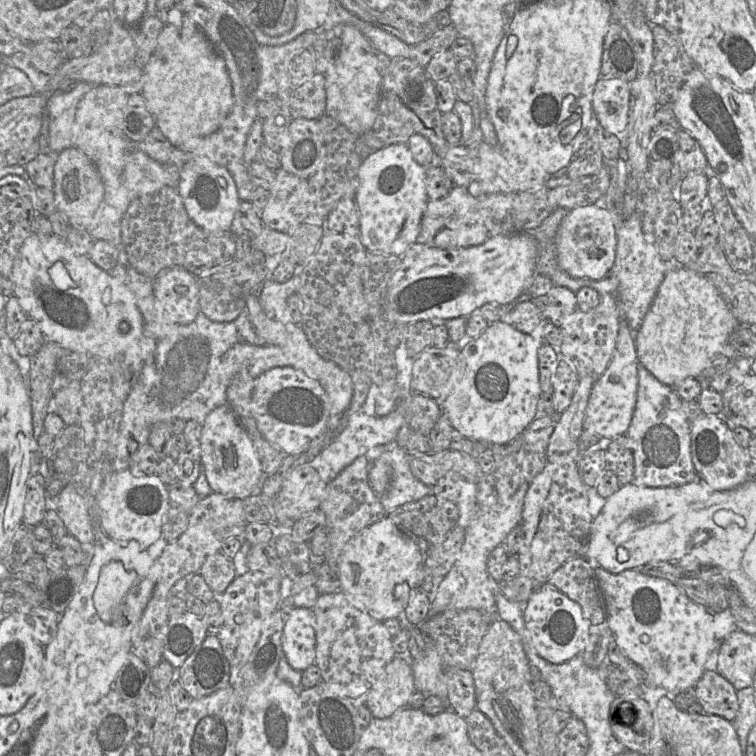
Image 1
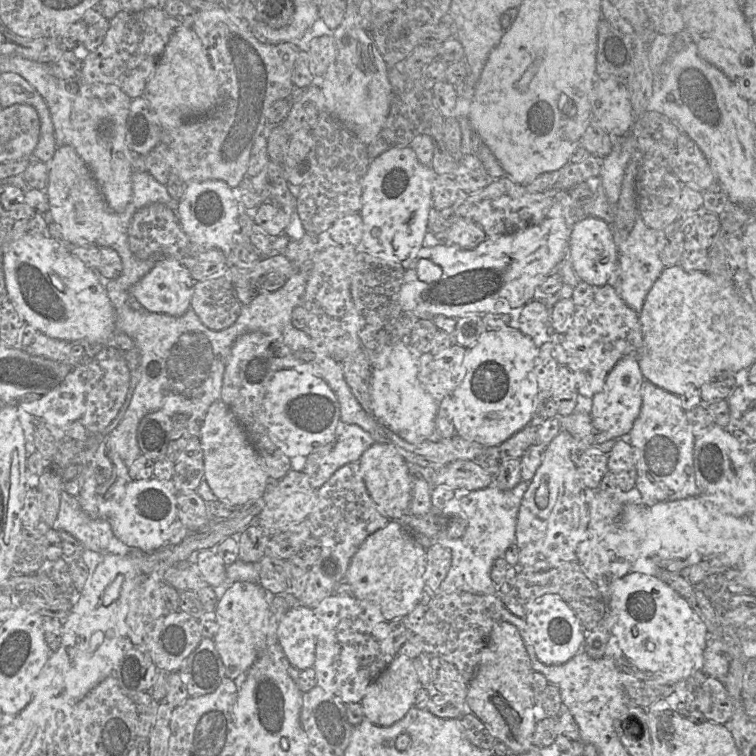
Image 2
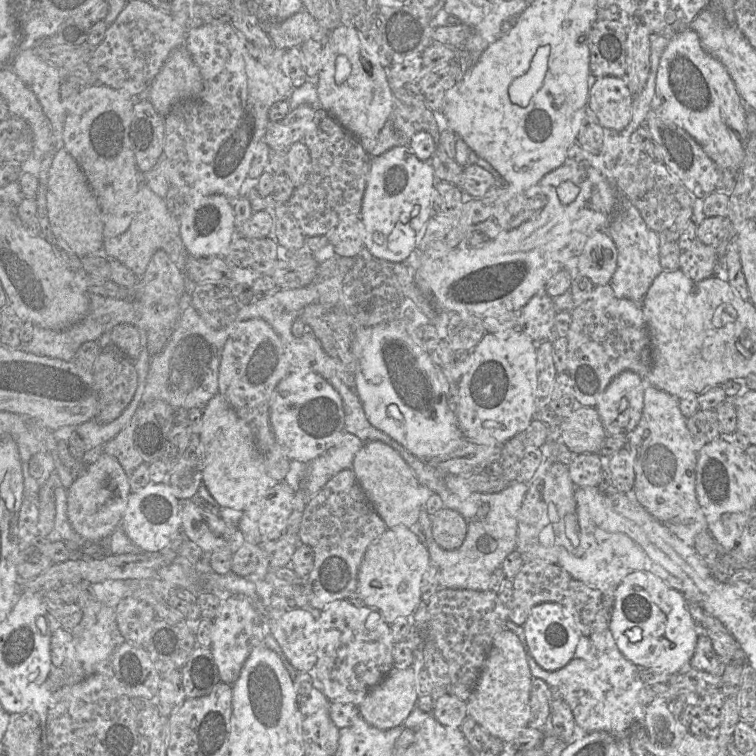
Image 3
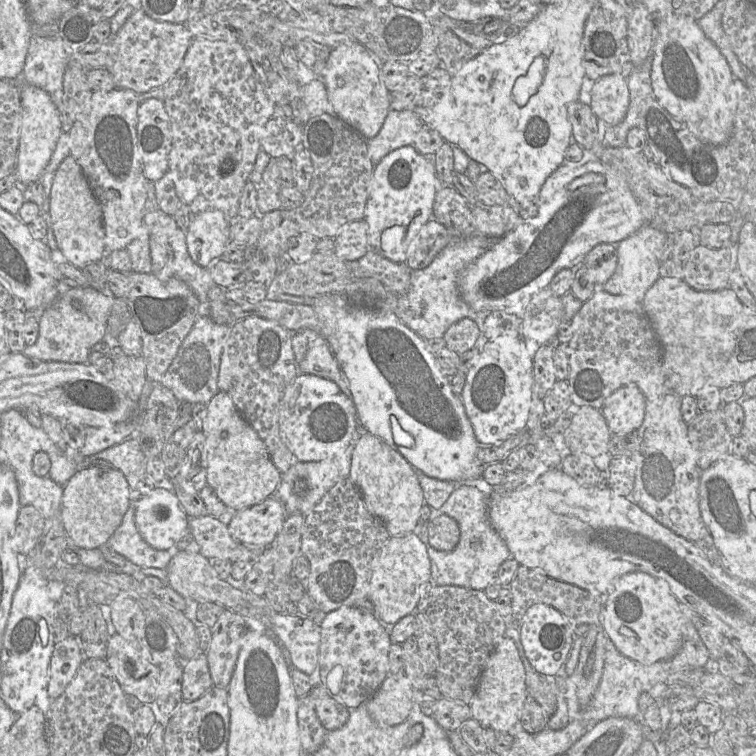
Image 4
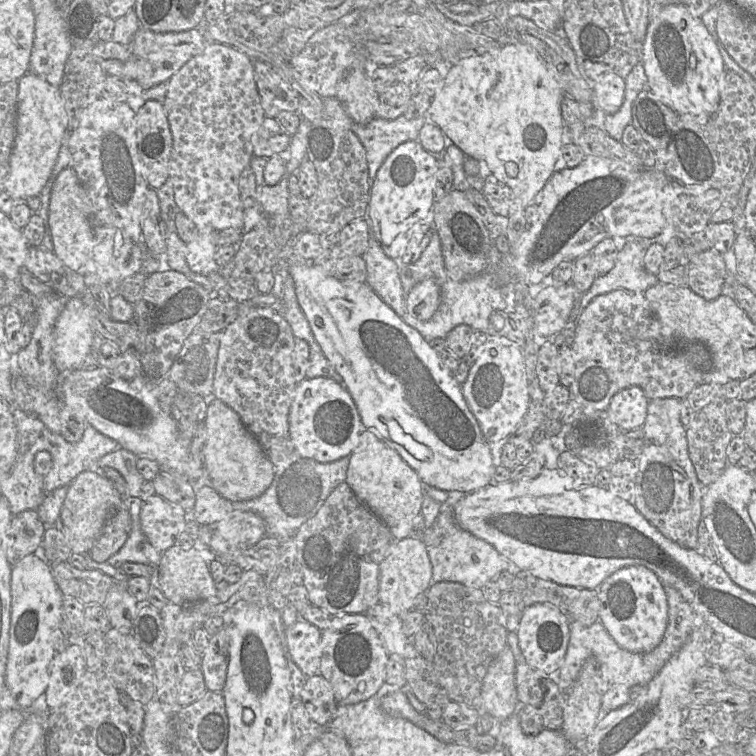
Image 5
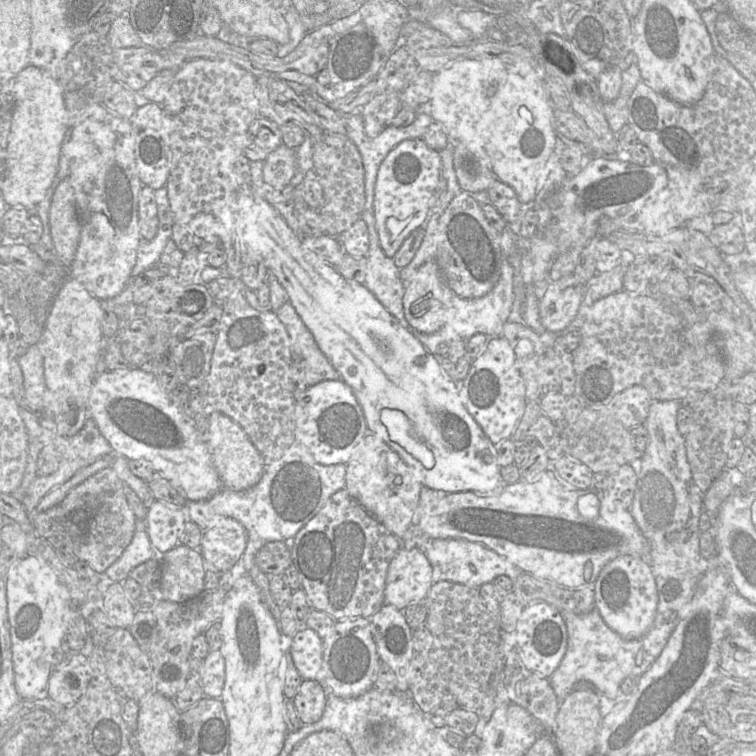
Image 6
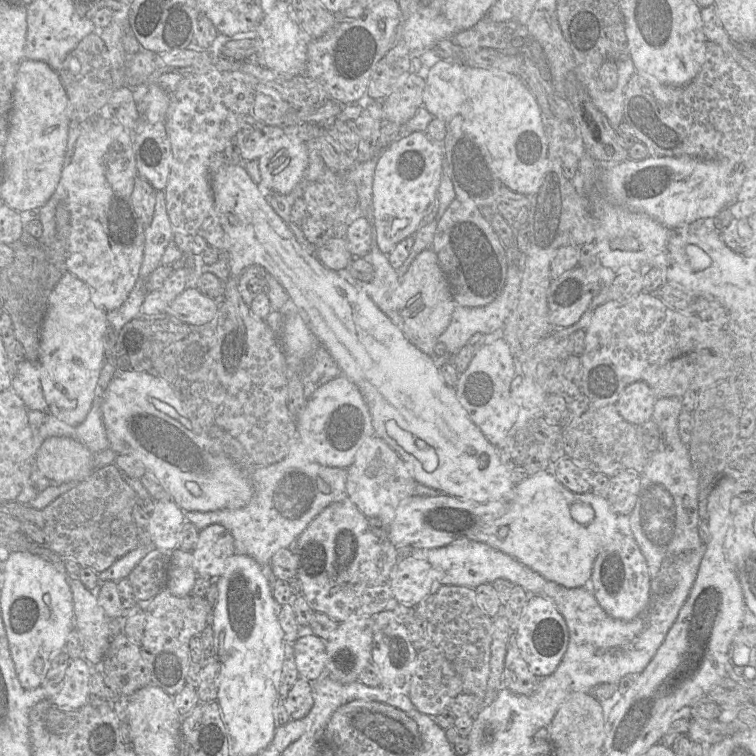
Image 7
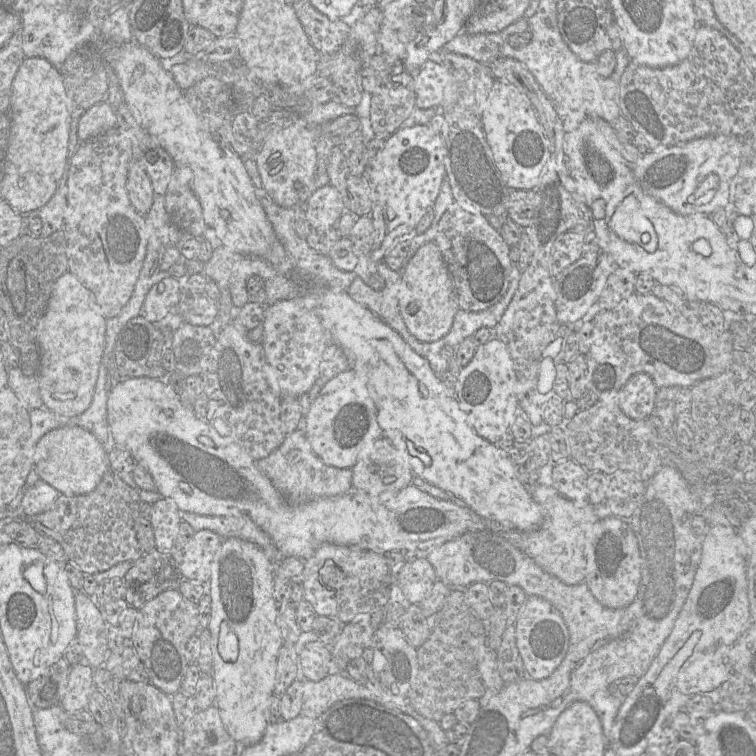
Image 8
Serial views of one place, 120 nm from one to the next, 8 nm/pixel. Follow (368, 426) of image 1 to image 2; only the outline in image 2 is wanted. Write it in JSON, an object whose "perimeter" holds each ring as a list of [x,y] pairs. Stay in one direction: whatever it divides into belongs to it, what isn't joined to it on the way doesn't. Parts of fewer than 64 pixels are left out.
{"perimeter":[[[339,422],[333,448],[330,444],[313,449],[305,461],[303,472],[311,486],[318,490],[342,466],[359,462],[362,454],[376,441],[356,424]]]}

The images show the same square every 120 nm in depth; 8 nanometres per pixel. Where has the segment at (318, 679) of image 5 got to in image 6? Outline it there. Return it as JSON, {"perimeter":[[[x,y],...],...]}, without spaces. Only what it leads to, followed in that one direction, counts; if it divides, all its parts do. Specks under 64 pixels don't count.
{"perimeter":[[[303,679],[292,701],[303,725],[312,724],[317,722],[324,712],[327,692],[316,679]]]}

